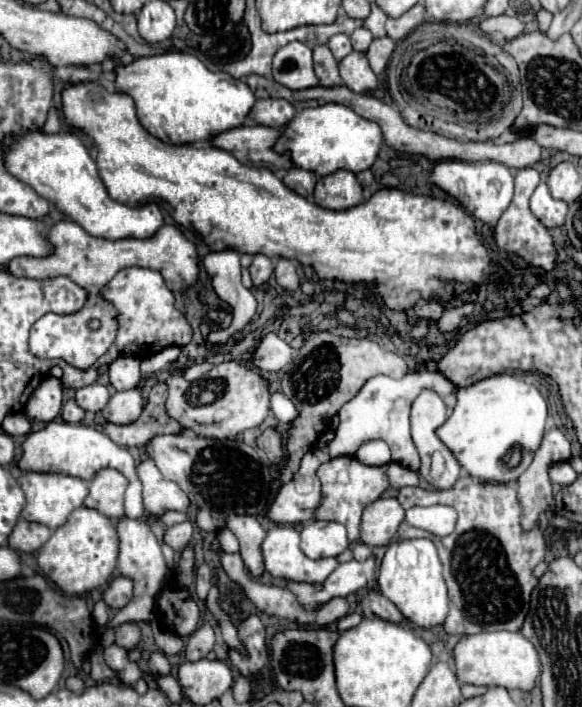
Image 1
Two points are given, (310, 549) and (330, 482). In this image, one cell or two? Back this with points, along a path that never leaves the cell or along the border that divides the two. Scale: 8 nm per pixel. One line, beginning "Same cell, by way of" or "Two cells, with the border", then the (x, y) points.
Two cells, with the border (312, 520), (325, 520), (341, 523), (341, 525), (344, 525), (346, 527), (348, 540), (351, 543)

